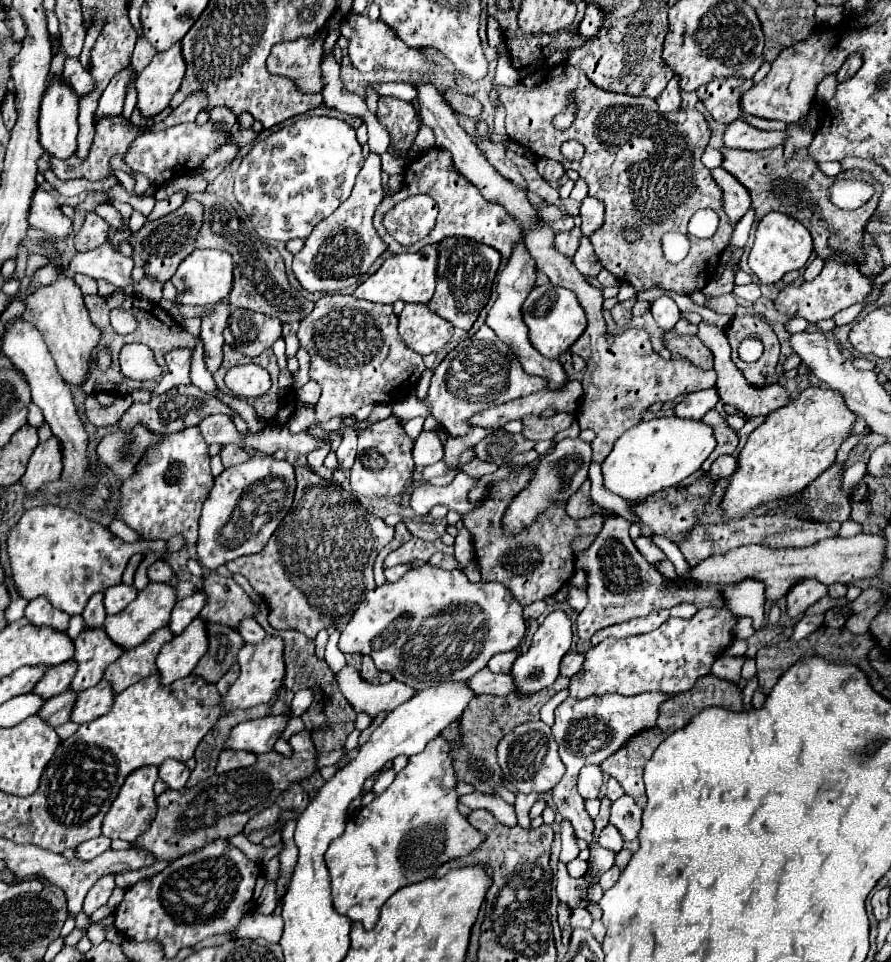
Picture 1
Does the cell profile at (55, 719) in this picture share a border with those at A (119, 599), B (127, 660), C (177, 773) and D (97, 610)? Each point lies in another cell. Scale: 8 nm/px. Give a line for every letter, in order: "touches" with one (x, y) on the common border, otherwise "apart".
A: apart
B: apart
C: apart
D: apart

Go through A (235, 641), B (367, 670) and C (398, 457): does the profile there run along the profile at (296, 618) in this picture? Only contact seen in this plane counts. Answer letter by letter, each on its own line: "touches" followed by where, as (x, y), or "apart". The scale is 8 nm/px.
A: apart
B: apart
C: touches (354, 495)

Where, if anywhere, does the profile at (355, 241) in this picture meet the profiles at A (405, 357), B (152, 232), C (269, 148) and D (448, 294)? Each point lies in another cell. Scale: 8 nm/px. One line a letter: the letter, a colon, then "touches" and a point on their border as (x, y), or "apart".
A: touches (335, 292)
B: apart
C: touches (341, 202)
D: apart

